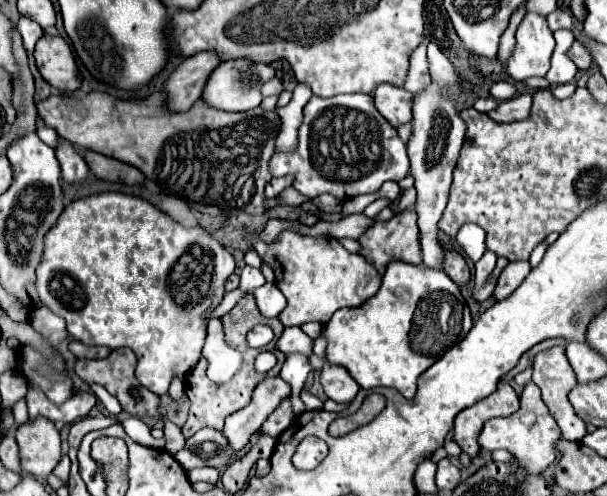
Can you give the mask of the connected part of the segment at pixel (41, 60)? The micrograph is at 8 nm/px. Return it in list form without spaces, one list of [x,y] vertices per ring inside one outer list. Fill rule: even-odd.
[[[44,34],[36,44],[34,58],[42,78],[50,86],[60,88],[64,92],[74,92],[80,88],[82,80],[78,78],[72,50],[64,38]]]

